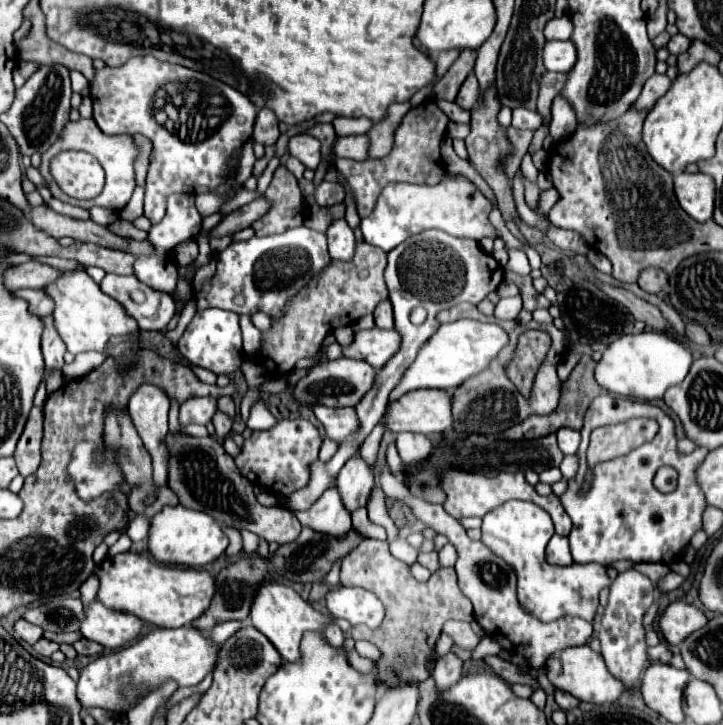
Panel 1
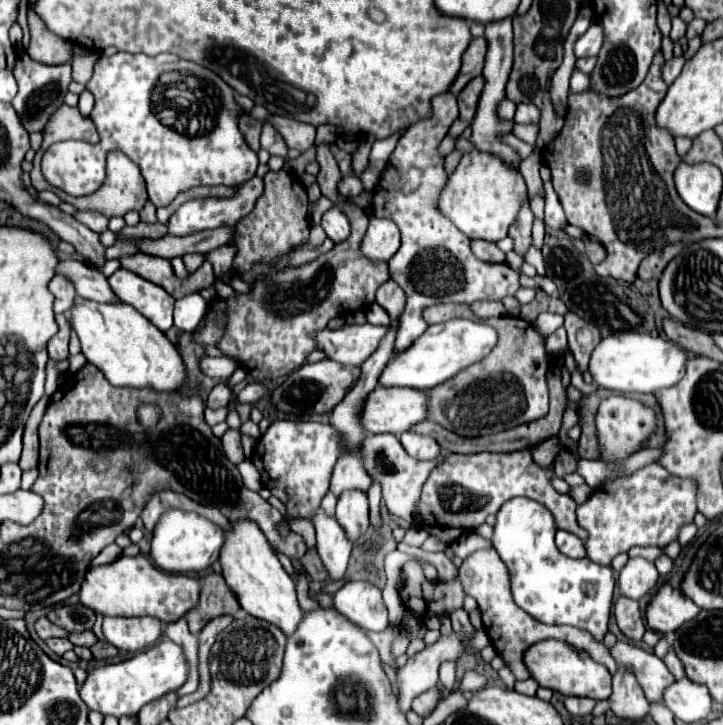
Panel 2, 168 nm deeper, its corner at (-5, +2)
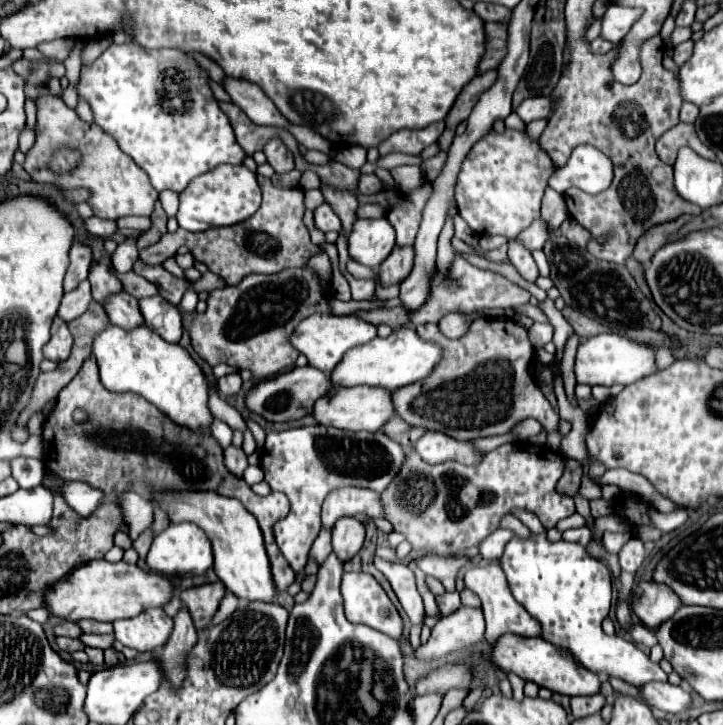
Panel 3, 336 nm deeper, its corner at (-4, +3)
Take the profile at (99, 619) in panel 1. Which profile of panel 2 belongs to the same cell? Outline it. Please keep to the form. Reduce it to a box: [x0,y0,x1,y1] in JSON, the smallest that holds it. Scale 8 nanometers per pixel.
[102,616,162,652]

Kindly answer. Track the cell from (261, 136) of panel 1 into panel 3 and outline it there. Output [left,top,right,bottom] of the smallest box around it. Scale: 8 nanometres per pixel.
[263,139,295,173]

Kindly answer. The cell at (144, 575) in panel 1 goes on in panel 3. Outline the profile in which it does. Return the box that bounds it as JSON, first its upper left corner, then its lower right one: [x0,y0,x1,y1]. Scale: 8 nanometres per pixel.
[45,559,173,621]

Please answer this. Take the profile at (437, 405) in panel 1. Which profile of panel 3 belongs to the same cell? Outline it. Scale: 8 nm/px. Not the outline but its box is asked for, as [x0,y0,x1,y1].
[313,387,393,431]

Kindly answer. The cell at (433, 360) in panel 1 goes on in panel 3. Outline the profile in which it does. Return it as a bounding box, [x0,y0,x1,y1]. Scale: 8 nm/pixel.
[331,329,443,391]

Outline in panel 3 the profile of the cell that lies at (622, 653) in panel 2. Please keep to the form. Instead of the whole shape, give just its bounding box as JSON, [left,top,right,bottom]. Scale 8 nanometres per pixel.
[501,535,667,685]

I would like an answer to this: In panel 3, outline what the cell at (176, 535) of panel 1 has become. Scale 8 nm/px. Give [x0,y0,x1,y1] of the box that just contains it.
[147,523,213,577]

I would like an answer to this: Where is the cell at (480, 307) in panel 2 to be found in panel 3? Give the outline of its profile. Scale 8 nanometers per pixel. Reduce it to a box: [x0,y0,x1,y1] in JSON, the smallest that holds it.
[439,313,475,339]

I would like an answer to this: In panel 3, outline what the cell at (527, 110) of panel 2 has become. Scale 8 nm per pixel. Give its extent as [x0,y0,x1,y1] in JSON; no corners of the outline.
[517,97,551,123]

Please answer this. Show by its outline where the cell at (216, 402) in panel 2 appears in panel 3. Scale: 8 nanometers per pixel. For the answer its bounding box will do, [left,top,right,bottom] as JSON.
[219,373,241,395]

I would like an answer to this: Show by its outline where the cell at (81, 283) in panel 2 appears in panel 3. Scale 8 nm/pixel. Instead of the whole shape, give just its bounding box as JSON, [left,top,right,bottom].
[105,291,145,331]

